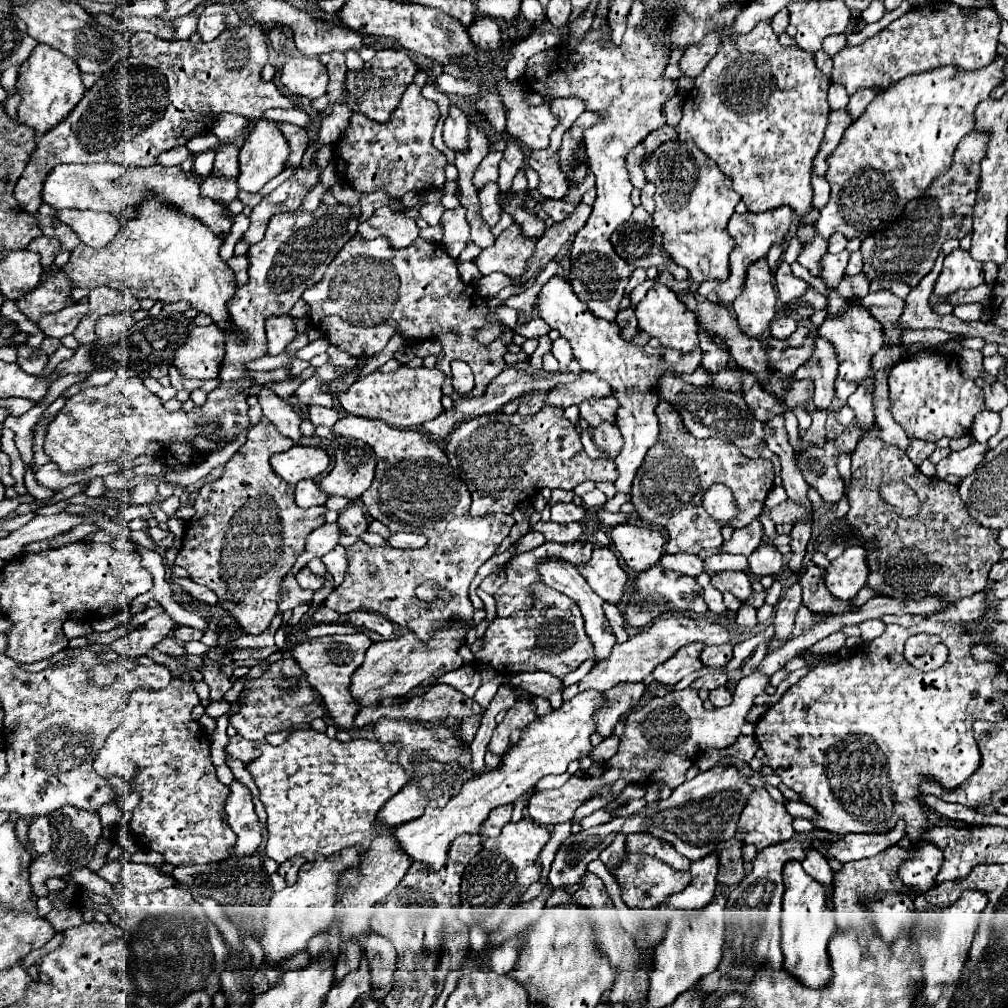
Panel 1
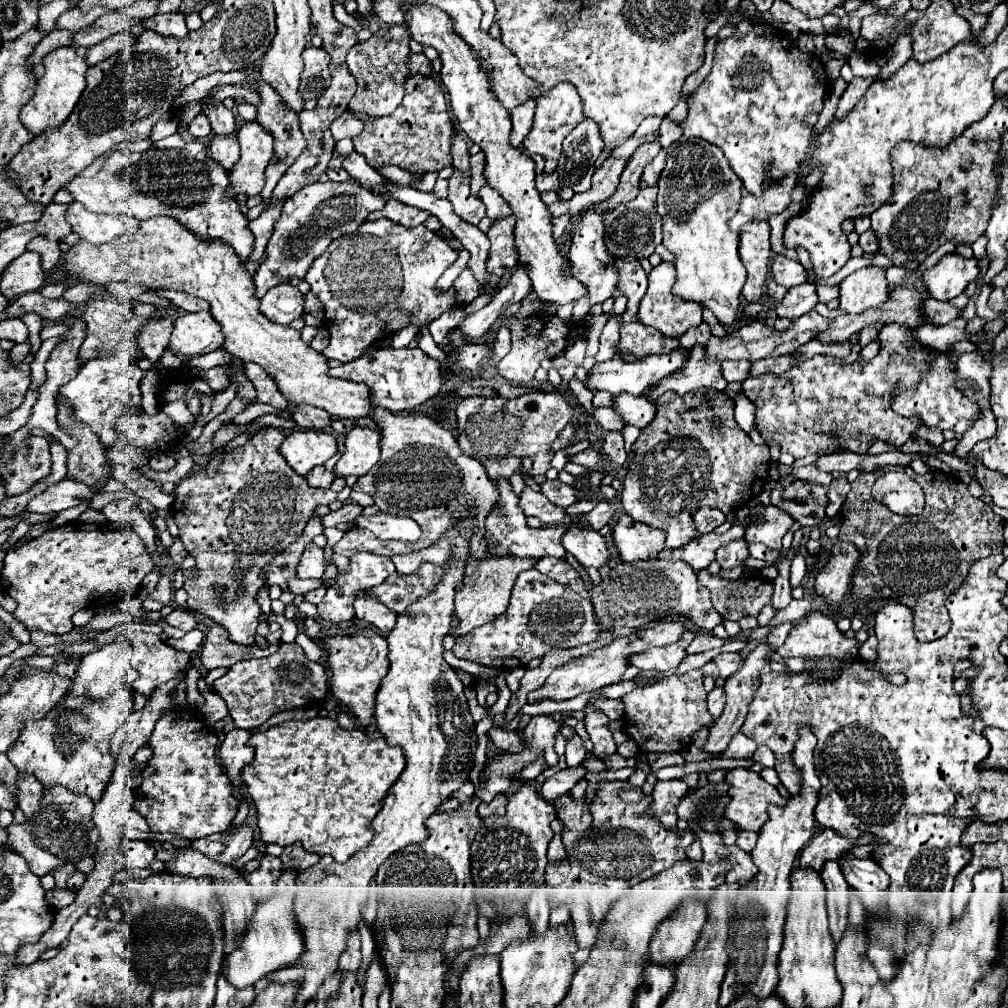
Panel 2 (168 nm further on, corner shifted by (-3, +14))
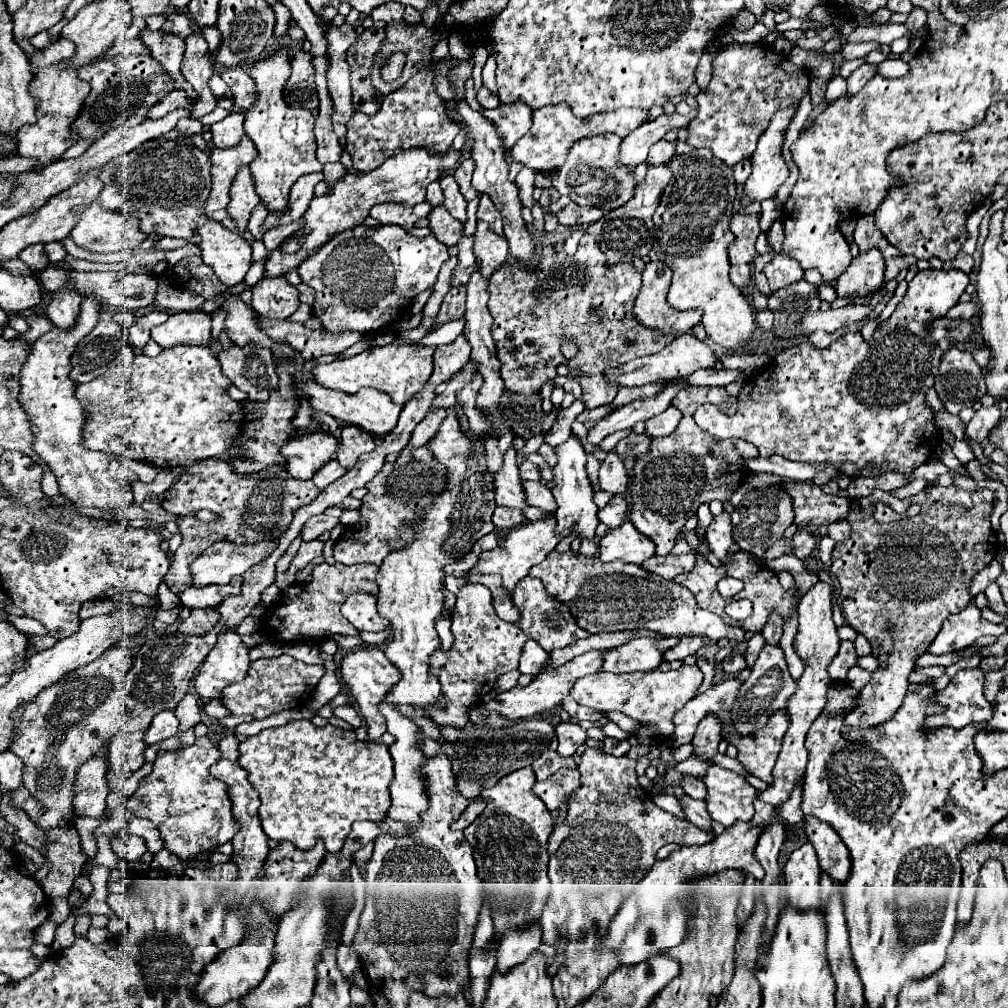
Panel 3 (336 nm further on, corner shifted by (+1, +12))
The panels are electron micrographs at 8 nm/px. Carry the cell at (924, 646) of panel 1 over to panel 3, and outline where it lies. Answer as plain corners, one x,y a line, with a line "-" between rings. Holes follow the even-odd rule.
929,485
929,493
923,493
919,497
919,515
887,525
873,519
873,495
859,499
847,519
851,525
851,539
837,543
833,551
831,573
839,579
839,601
847,625
867,637
873,649
873,657
879,663
879,669
873,671
871,681
859,693
859,707
851,711
843,721
853,729
877,727
897,713
907,695
909,673
913,671
915,661
929,649
943,621
951,613
959,613
969,605
969,583
973,575
977,575
987,563
991,563
999,551
997,535
993,533
989,523
993,509
993,493
989,489
965,491
955,485

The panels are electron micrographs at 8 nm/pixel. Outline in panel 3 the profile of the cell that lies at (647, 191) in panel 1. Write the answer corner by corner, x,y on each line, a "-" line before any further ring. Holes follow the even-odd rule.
661,139
651,147
647,161
649,161
649,165
659,165
659,163
669,161
673,155
675,155
675,143
669,143
669,141

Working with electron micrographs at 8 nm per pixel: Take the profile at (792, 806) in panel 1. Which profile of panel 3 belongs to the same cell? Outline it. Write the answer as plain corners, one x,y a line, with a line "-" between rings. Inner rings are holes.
709,715
699,723
697,733
695,733
693,741
691,741
693,755
703,759
703,761
709,761
713,765
721,765
721,767
727,767
727,769
731,769
735,773
747,775
747,771
741,769
737,759
719,755
719,751
717,751
719,741
721,741
721,723
715,719
715,715

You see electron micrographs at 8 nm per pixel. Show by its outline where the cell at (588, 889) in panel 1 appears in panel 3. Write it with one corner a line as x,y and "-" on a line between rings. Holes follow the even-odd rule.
559,769
545,781
537,781
533,785
533,791
539,795
539,799
547,805
549,811
557,811
559,805
569,799
573,789
579,785
579,771
577,769

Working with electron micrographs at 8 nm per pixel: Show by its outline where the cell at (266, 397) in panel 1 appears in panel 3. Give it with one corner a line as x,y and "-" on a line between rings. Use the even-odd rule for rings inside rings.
231,343
229,349
217,353
217,359
223,375
227,375
237,389
245,391
251,401
265,401
269,391
277,387
273,353
267,347
239,347

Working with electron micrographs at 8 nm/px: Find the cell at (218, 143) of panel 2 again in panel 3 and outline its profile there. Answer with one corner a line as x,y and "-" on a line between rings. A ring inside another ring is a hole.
229,113
223,121
211,125
211,133
213,133
213,145
219,149
225,147
233,147
243,135
243,113

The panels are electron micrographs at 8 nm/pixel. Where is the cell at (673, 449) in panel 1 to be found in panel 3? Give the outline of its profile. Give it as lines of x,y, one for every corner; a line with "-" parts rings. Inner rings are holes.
685,387
673,397
673,405
683,413
677,431
665,439
653,439
651,451
635,459
631,477
631,523
655,543
655,555
667,555
673,549
677,531
689,515
697,513
701,503
713,499
729,501
731,493
745,481
743,459
759,455
751,443
741,439
717,441
705,433
693,421
697,407
703,403
713,403
727,415
733,415
737,409
737,399
729,397
723,387

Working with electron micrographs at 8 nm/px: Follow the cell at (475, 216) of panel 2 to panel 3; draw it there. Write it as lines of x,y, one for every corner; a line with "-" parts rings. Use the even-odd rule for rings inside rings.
443,205
433,207
433,211
429,213
429,229
431,235
435,239
439,239
443,245
453,247
457,245
457,241
461,239
461,231
463,231
463,223
457,223
457,219
453,219
449,215
449,211
445,211

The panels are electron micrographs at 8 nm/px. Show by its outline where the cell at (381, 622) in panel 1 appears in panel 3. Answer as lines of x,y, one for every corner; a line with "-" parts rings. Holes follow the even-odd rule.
353,593
341,605
343,617
353,623
359,631
383,631
389,621
377,613
377,599
365,593

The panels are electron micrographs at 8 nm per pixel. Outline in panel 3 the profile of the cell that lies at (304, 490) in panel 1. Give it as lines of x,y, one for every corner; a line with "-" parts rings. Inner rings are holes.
331,460
323,469
317,471
317,475
313,477
313,483
319,487
320,490
325,489
338,478
342,477
348,469
342,467
337,460

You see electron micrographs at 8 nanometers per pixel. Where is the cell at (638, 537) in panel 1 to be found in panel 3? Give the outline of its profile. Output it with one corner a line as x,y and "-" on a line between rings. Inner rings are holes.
625,521
621,527
607,531
607,535
599,543
599,559
615,561
621,559
625,563
641,565
645,559
655,555
655,547
651,539
645,539
631,521

